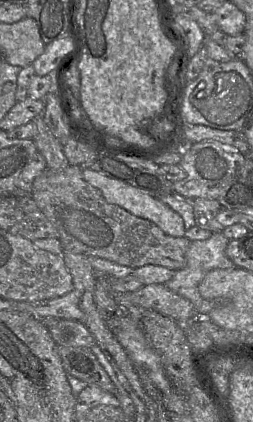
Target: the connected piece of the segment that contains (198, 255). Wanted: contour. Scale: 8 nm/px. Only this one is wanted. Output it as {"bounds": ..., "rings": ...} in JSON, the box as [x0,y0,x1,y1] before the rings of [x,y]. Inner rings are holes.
{"bounds":[165,232,237,318],"rings":[[[222,232],[213,233],[207,240],[191,241],[186,266],[175,271],[173,277],[165,283],[171,291],[191,301],[198,318],[206,317],[212,310],[211,301],[204,299],[198,290],[205,275],[214,269],[237,267],[226,255],[229,241]]]}

